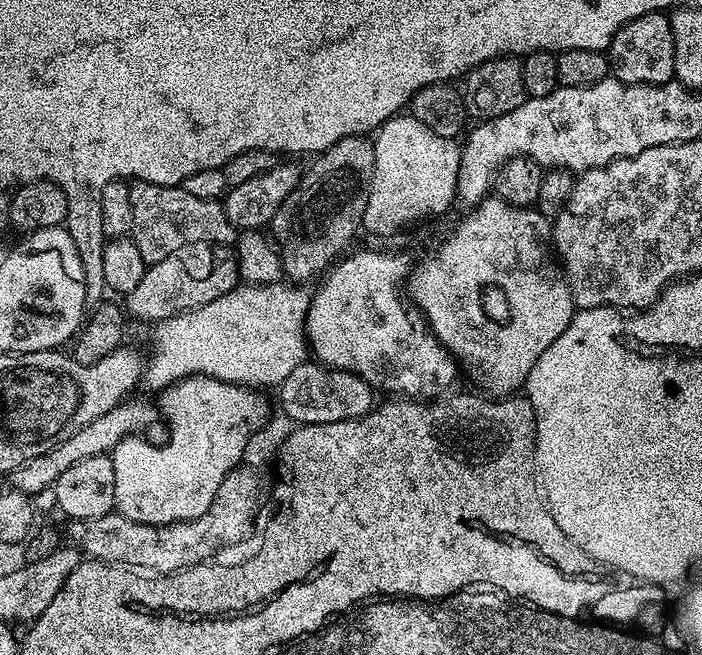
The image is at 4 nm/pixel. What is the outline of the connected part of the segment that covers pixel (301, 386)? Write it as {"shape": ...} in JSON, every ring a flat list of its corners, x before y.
{"shape":[[305,362,290,370,287,378,278,386,278,392,285,414,296,420,292,422,297,425,359,420,374,407,374,392,365,380,353,372,339,372,337,368,326,368,319,362]]}

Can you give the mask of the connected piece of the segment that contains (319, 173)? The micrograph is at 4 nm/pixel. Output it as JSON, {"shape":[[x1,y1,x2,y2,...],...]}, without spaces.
{"shape":[[367,135,347,136,313,160,316,161,306,168,299,186,282,202,270,225,283,275,292,282,315,281,345,253,344,247,355,238,356,231,361,231,374,174,373,141]]}

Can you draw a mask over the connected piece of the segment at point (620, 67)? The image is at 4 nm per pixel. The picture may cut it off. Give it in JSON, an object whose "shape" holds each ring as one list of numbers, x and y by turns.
{"shape":[[651,12,642,14,642,18,626,22,618,30,618,34,614,34,606,55,611,75,624,84,673,83,676,59,671,19,664,12]]}

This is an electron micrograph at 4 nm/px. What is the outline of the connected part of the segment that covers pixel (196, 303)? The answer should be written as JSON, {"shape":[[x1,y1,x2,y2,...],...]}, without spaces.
{"shape":[[192,246,174,250,174,254,162,258,162,262,145,267,142,282,126,293,126,312,131,319,133,316,149,322,174,318,192,308,206,306,206,302,214,302,214,298,222,298,222,294,232,291,237,284,236,257,227,247]]}

